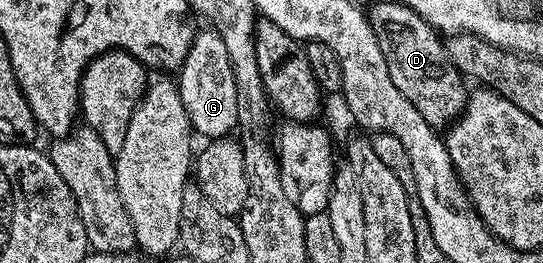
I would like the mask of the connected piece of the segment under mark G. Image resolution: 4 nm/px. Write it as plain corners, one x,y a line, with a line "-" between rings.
205,29
197,30
192,37
192,44
186,53
186,61
178,68
178,86
182,105
186,109
186,117
190,121
193,132
197,136
205,135
205,140
223,139
233,134
239,124
237,90
234,83
234,69
230,57
226,53
226,45
216,31

